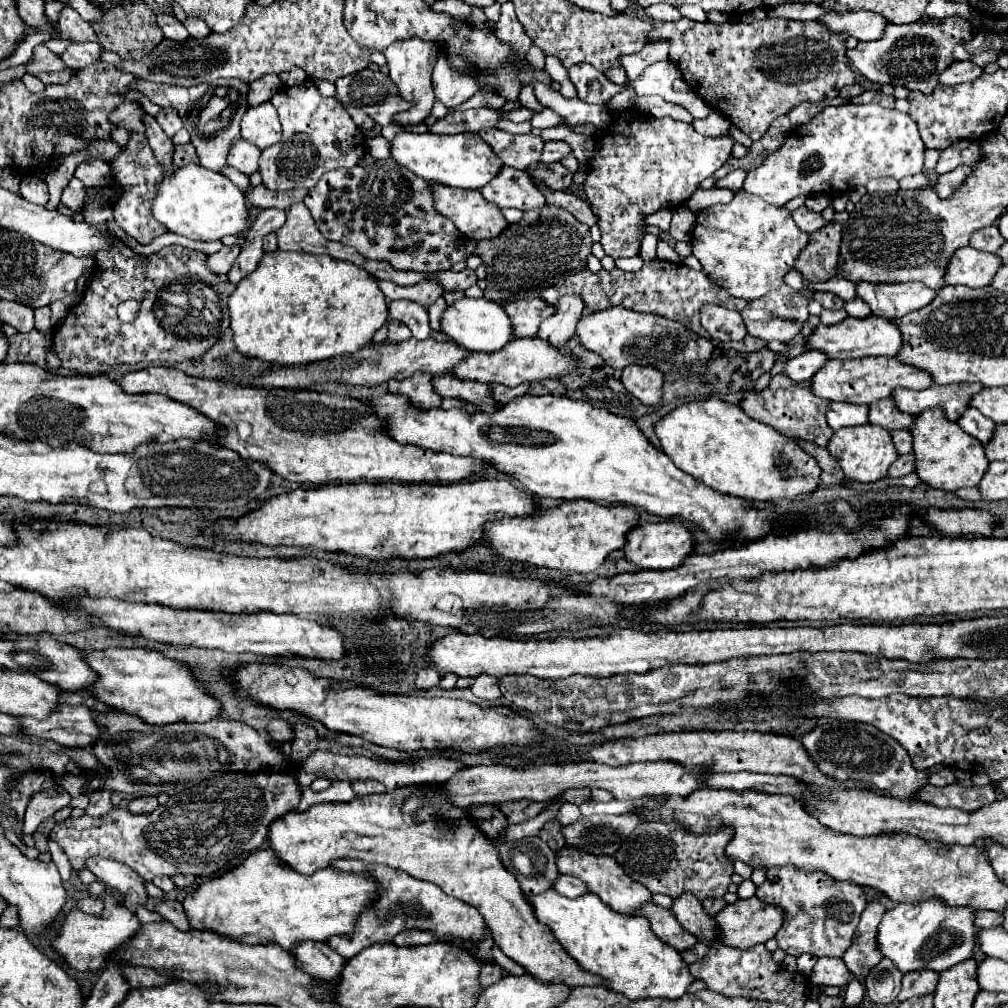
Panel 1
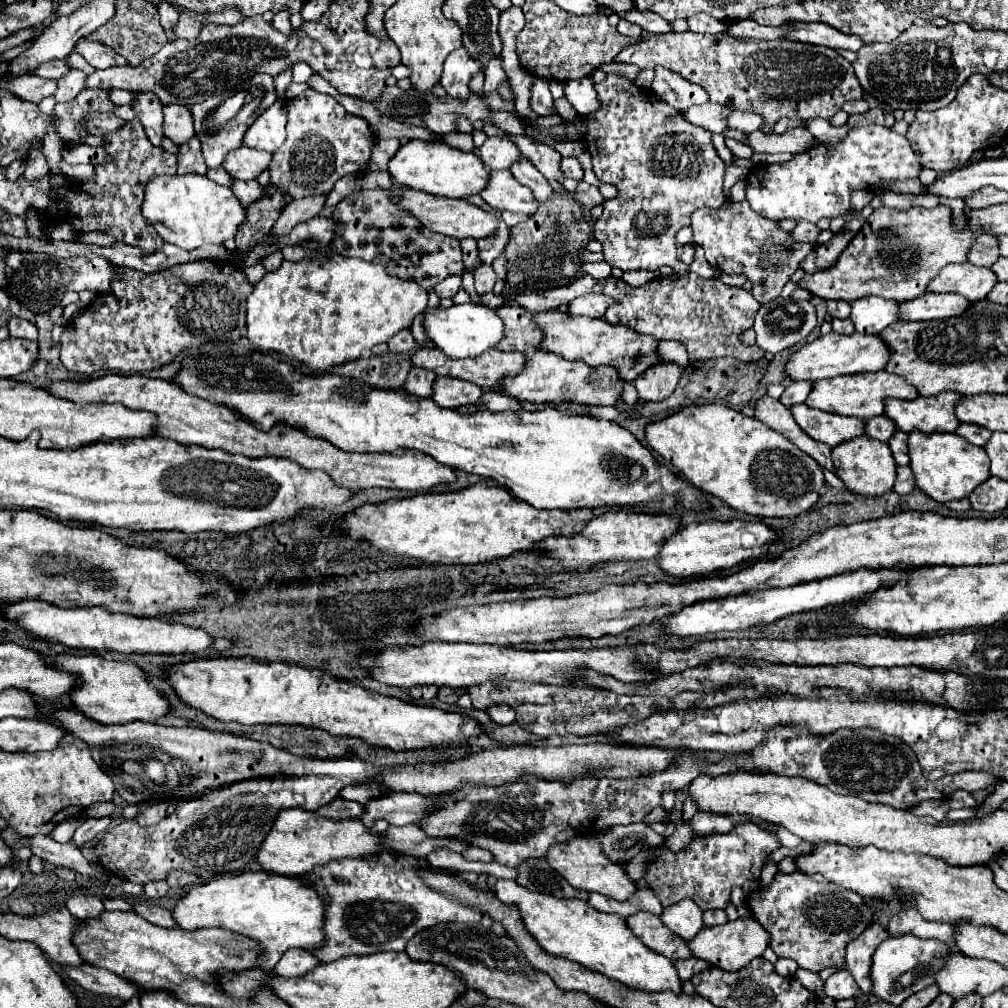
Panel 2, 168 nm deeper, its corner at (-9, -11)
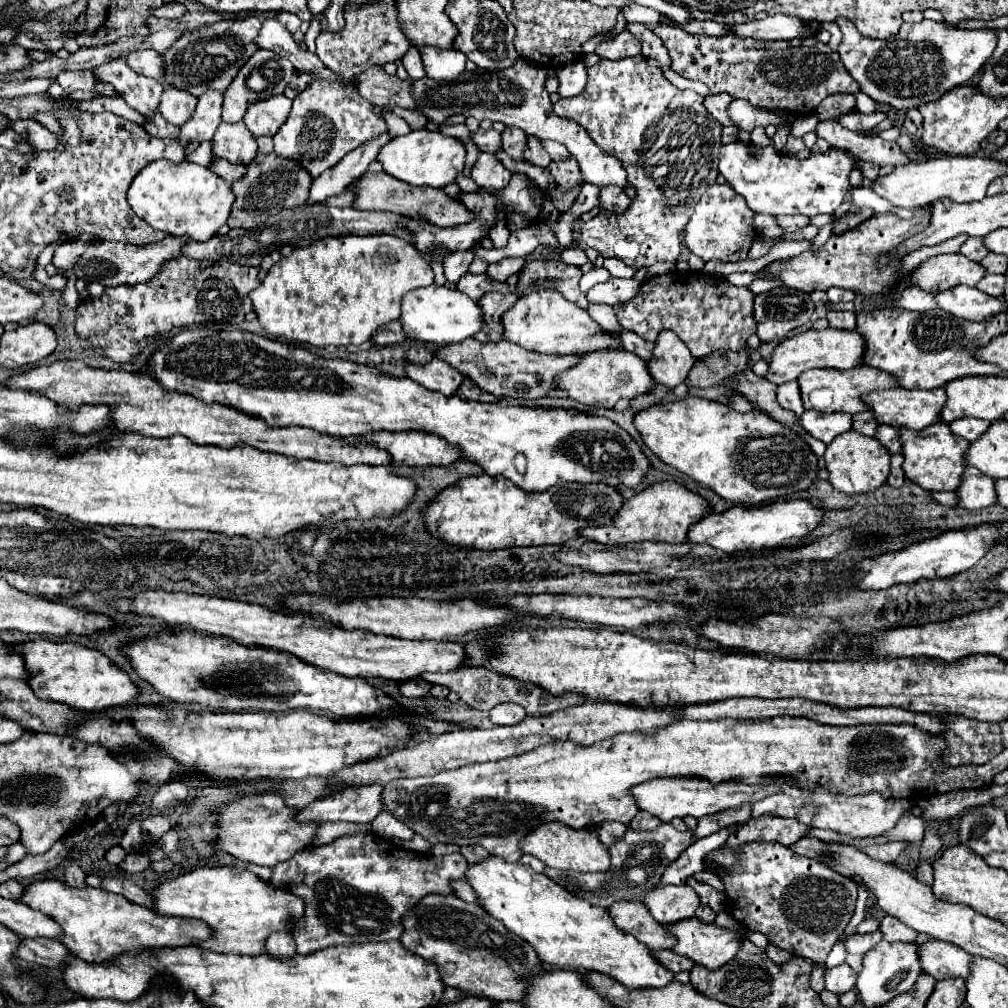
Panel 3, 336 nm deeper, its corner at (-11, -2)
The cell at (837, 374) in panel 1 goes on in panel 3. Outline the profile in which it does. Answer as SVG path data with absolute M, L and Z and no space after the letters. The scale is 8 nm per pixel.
M867 364L851 368L851 370L807 370L803 376L799 376L799 388L805 408L813 408L819 412L849 412L859 414L867 410L867 404L863 404L863 394L873 390L885 390L895 388L895 378L887 372L879 372L879 368L867 368Z

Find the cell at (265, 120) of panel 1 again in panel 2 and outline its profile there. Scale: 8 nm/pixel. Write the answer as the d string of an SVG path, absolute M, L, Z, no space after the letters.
M279 99L257 121L253 121L245 133L243 143L251 149L263 149L273 153L285 143L287 103Z

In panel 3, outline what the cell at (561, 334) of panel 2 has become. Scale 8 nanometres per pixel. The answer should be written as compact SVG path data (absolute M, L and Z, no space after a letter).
M551 288L541 292L529 292L517 300L517 304L503 314L505 338L527 350L541 354L583 354L595 350L621 348L621 338L603 332L601 326L589 316L585 308L575 302L567 302L561 292Z

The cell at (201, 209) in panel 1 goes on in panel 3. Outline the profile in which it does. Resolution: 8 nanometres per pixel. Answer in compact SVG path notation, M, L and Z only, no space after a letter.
M157 160L147 164L135 176L127 192L127 200L133 212L153 228L173 236L187 236L195 242L207 242L227 222L235 194L223 178L211 172L211 168L193 162L173 164L167 160Z

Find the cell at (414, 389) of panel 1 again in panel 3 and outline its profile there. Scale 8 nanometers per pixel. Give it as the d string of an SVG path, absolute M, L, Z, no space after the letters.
M411 346L407 350L407 360L413 364L427 364L433 358L433 352L427 350L425 346Z

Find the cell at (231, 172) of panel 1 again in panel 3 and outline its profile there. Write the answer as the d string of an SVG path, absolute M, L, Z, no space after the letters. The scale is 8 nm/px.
M207 142L207 144L201 144L199 148L197 148L197 152L193 152L187 160L191 160L191 162L195 162L195 164L203 164L203 166L211 166L211 160L213 160L215 156L213 156L213 152L211 152L211 144Z

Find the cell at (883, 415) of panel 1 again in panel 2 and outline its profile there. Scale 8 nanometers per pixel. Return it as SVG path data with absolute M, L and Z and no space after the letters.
M885 415L871 417L865 421L865 435L877 441L889 441L889 437L895 433L895 425L887 421Z

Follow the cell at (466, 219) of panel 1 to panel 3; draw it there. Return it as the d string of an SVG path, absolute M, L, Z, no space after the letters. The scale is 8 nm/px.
M387 172L365 174L353 192L357 194L357 200L353 204L357 210L389 210L409 218L423 218L435 226L459 226L473 220L473 212L467 210L459 200L447 196L443 190L415 188L411 184L403 184L401 180L395 180L393 176L387 176Z

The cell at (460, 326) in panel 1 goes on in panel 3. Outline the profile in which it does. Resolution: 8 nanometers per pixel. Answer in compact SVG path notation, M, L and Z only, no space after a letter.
M431 284L427 288L417 288L403 298L401 322L409 338L447 346L447 344L459 344L461 340L475 336L479 328L483 328L483 314L479 304L467 298L463 292Z

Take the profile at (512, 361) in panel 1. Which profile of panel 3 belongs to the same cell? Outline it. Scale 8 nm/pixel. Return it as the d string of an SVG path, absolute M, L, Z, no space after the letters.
M627 350L589 352L587 356L581 356L579 362L571 366L567 372L561 372L555 384L573 400L603 408L613 408L619 398L635 398L639 394L645 394L651 386L655 386L651 374L647 372L645 360Z

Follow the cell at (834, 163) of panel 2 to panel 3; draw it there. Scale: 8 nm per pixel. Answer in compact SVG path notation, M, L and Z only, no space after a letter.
M731 142L721 146L719 152L719 172L731 184L735 192L745 196L751 210L761 214L833 214L845 202L845 196L851 194L849 174L855 170L859 156L849 150L829 148L823 154L811 152L805 160L787 156L773 148L755 148Z

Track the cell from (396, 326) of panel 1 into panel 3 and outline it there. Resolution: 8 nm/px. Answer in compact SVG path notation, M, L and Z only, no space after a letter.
M393 320L389 324L385 324L383 328L379 328L379 332L371 338L375 344L387 346L387 344L401 344L407 340L407 334L403 334L403 328L399 324L399 320Z

